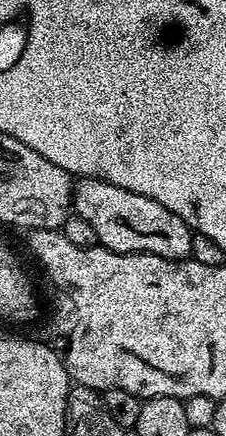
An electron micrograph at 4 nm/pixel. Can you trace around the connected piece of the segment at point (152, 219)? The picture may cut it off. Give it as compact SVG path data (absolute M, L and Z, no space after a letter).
M86 176L75 181L72 206L75 215L90 222L99 247L109 248L112 252L145 252L167 260L191 257L192 229L178 218L178 214L154 202L154 198L142 198L142 194L134 194L134 190L122 190L122 186Z

